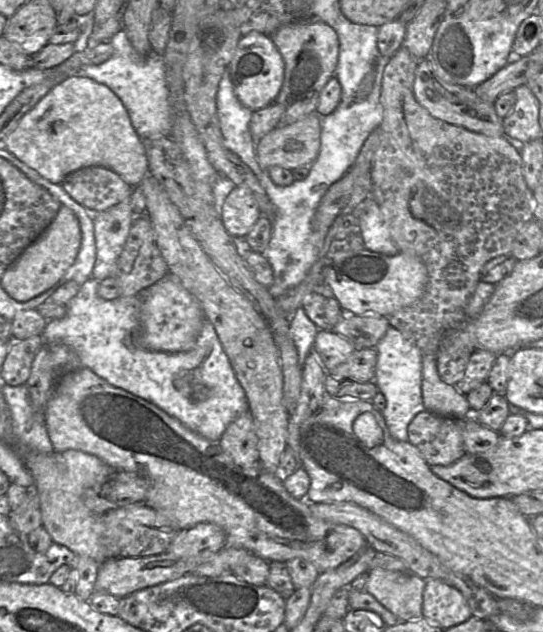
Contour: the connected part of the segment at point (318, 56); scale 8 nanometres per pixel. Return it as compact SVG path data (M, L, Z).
M310 17L280 27L271 35L284 61L284 80L275 100L284 107L277 126L292 124L309 114L317 114L319 96L334 76L339 56L339 39L336 31L323 21Z

